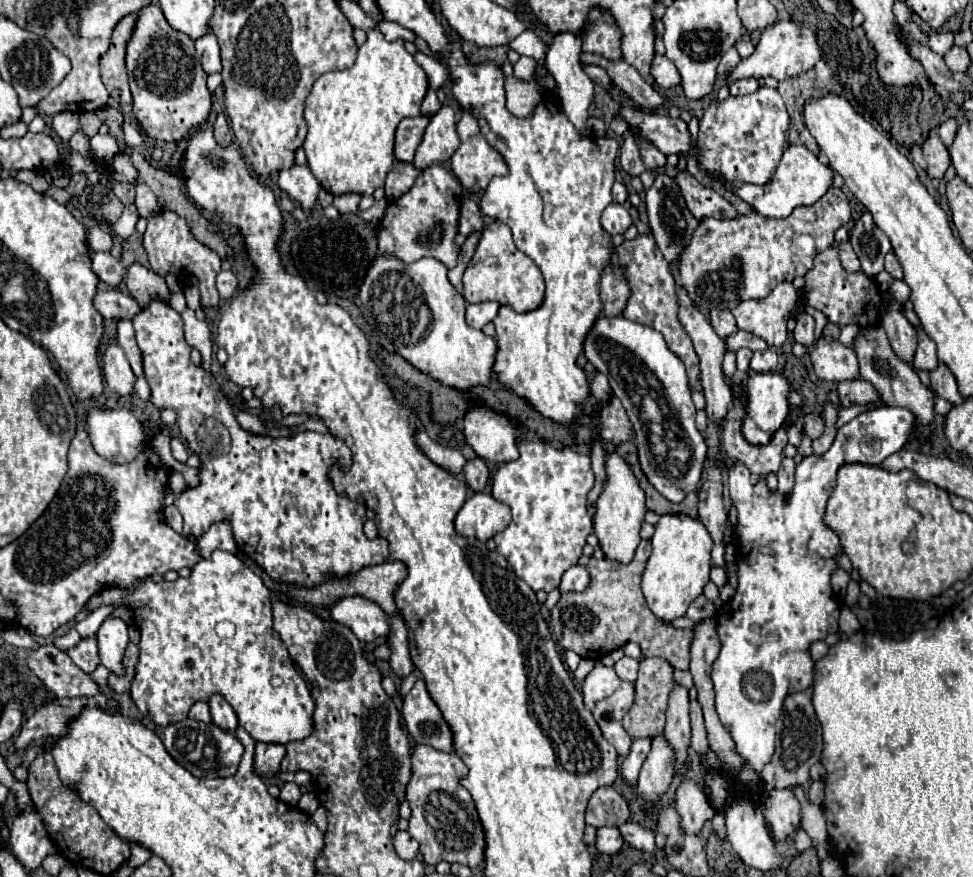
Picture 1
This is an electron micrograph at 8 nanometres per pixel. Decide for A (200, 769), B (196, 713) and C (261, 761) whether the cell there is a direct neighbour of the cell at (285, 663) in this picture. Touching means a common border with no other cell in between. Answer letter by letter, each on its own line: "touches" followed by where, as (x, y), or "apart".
A: touches (175, 722)
B: touches (194, 703)
C: touches (270, 742)

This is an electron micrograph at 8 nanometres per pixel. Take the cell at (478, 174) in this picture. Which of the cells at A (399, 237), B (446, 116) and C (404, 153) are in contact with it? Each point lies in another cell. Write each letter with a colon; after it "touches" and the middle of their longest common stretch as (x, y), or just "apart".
A: touches (456, 177)
B: touches (459, 140)
C: apart

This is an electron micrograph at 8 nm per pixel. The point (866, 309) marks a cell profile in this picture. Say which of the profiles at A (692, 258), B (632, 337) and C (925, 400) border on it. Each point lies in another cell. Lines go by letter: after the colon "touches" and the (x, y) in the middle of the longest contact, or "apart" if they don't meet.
A: touches (824, 250)
B: apart
C: touches (870, 325)

